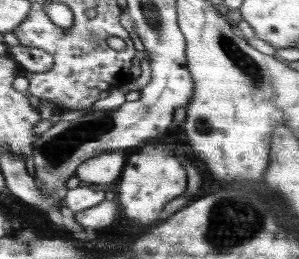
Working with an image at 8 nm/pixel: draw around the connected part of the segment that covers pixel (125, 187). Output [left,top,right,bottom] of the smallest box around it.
[119,145,186,225]

